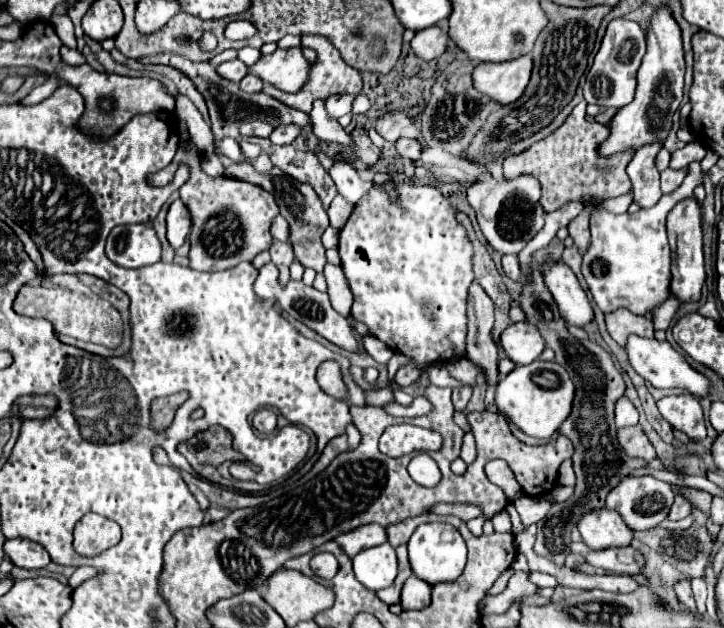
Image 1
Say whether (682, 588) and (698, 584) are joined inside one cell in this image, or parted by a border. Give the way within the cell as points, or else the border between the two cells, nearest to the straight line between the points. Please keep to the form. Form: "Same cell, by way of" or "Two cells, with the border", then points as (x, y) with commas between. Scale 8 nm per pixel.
Two cells, with the border (691, 581), (691, 589), (695, 598), (695, 603), (697, 604), (697, 611)

